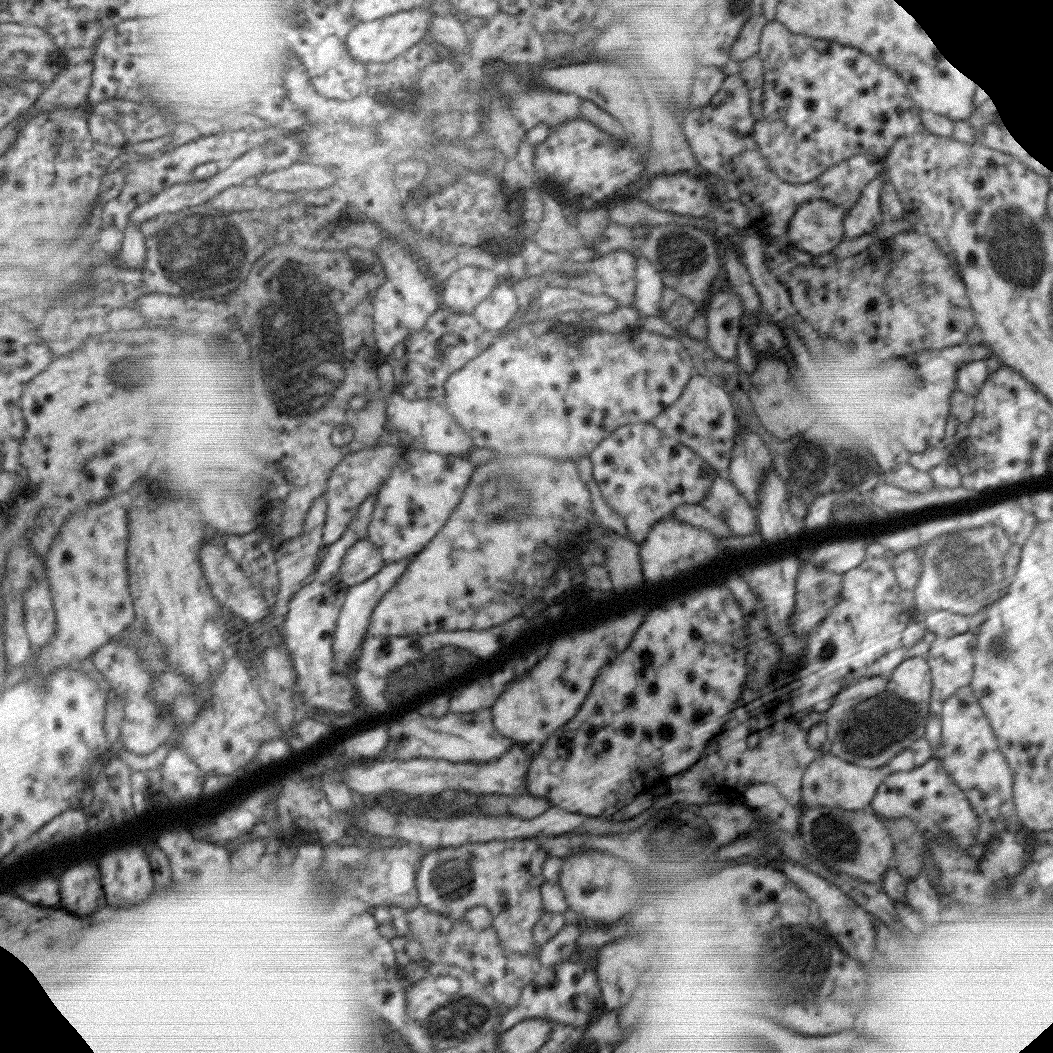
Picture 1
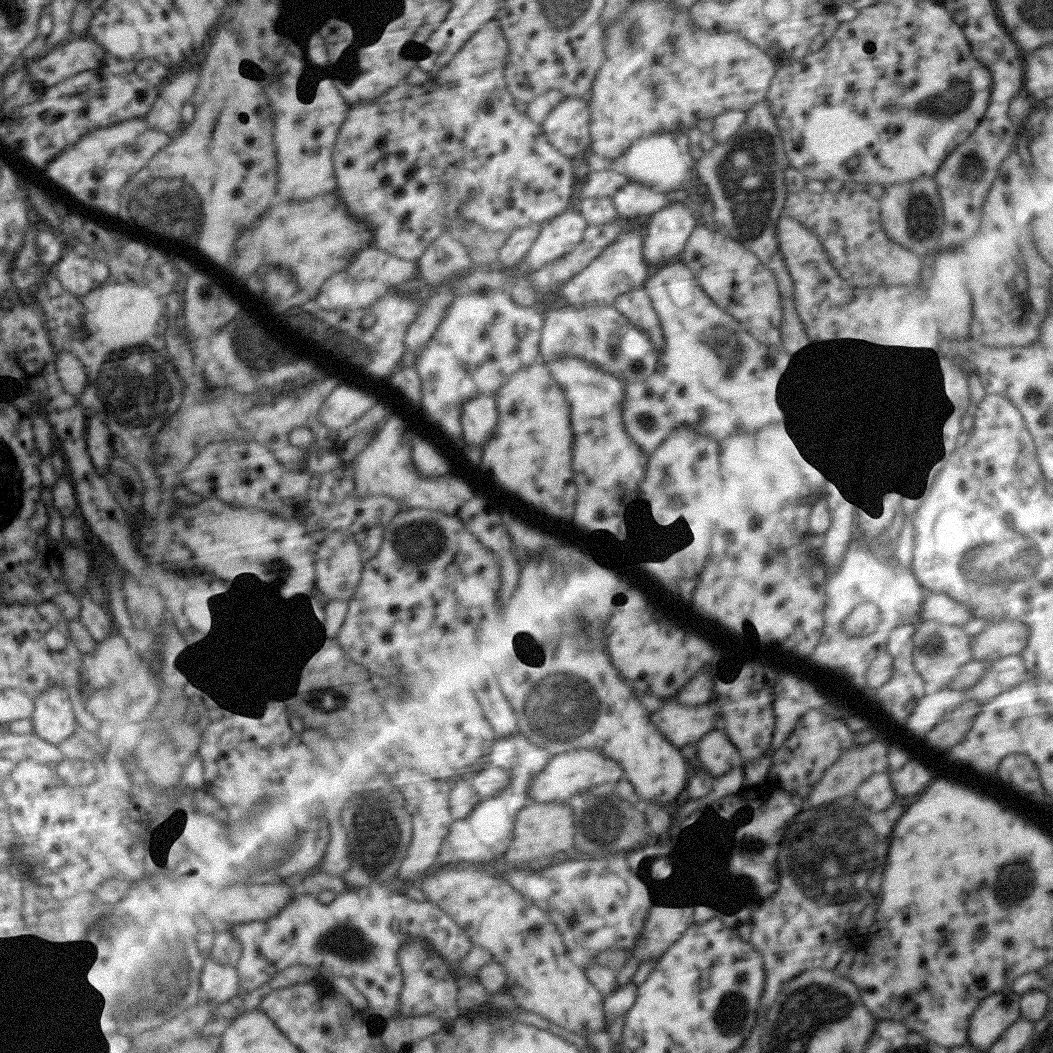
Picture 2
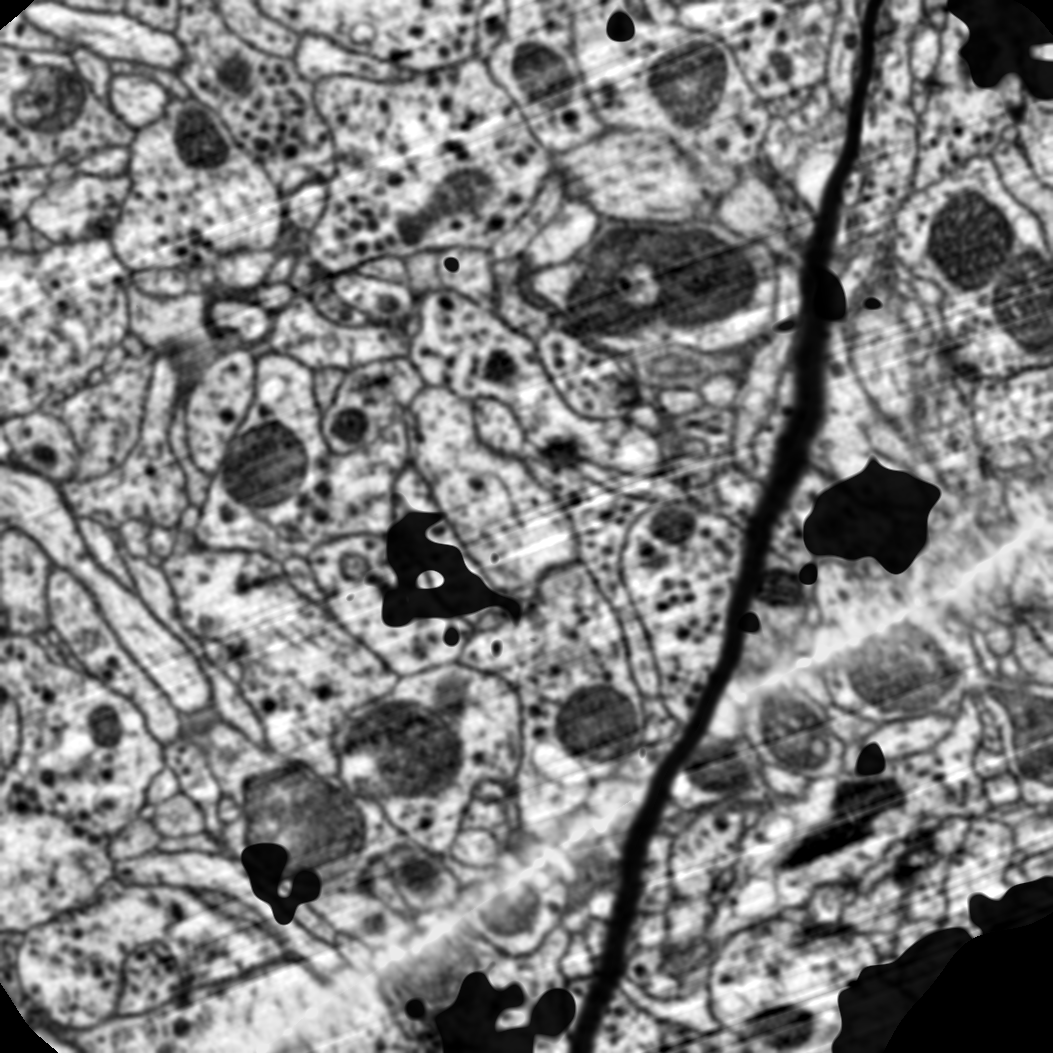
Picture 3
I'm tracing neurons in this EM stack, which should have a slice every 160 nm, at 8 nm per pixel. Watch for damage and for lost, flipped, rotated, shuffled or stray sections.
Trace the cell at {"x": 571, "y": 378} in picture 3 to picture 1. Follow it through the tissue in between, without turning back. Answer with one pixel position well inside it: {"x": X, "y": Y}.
{"x": 365, "y": 475}

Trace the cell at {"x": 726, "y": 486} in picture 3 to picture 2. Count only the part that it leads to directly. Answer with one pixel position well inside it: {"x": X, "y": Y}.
{"x": 340, "y": 565}

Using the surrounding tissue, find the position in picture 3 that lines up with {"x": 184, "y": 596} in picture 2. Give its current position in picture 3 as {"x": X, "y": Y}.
{"x": 828, "y": 431}

